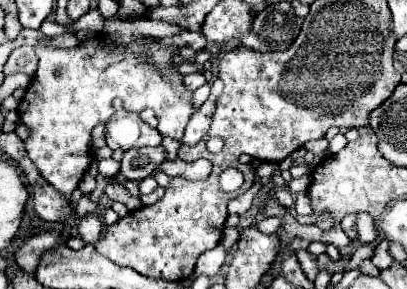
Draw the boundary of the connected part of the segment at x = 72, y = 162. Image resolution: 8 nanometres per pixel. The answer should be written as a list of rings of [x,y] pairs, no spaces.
[[[138,39],[130,45],[112,43],[112,51],[106,51],[104,43],[92,47],[90,41],[82,41],[80,45],[70,49],[60,49],[52,45],[36,45],[34,49],[38,55],[38,71],[32,77],[32,83],[26,89],[26,95],[18,107],[20,121],[32,131],[32,137],[24,145],[42,177],[52,183],[52,187],[64,197],[72,195],[82,175],[86,173],[92,161],[90,133],[98,123],[106,123],[114,115],[114,99],[122,99],[122,107],[134,113],[152,109],[156,113],[156,119],[160,121],[160,133],[172,139],[182,139],[182,131],[192,115],[192,91],[184,87],[182,77],[170,63],[174,51],[178,51],[174,45],[166,47],[152,39]]]

